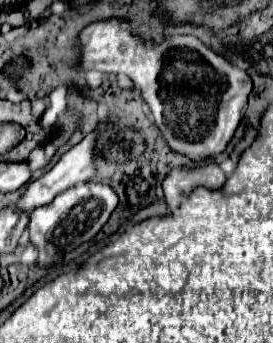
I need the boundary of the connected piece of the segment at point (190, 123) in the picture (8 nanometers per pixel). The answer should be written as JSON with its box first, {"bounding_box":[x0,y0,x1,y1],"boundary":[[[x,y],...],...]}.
{"bounding_box":[78,20,252,162],"boundary":[[[122,20],[90,24],[80,32],[78,40],[80,40],[80,54],[78,54],[80,70],[98,70],[104,74],[110,74],[110,72],[126,74],[140,88],[142,98],[148,102],[158,130],[162,132],[164,140],[174,152],[184,154],[192,162],[202,162],[224,152],[224,148],[232,140],[242,120],[242,110],[252,90],[252,80],[246,72],[228,64],[220,54],[206,48],[194,36],[170,36],[160,44],[146,44],[138,36],[132,36]]]}

